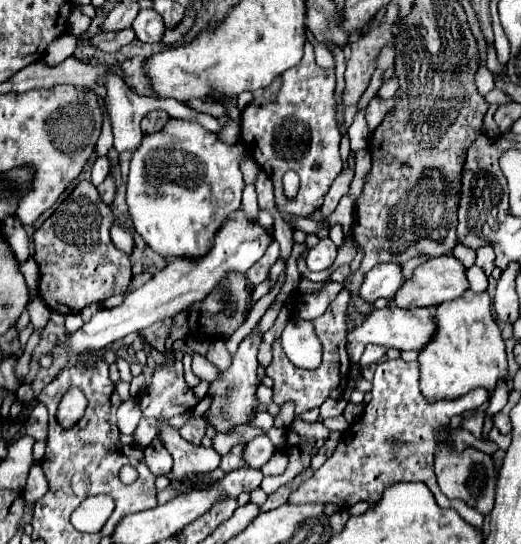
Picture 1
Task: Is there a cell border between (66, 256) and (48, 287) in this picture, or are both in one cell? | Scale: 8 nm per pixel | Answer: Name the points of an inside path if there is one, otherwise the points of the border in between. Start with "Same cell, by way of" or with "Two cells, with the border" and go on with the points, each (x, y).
Same cell, by way of (62, 273)

